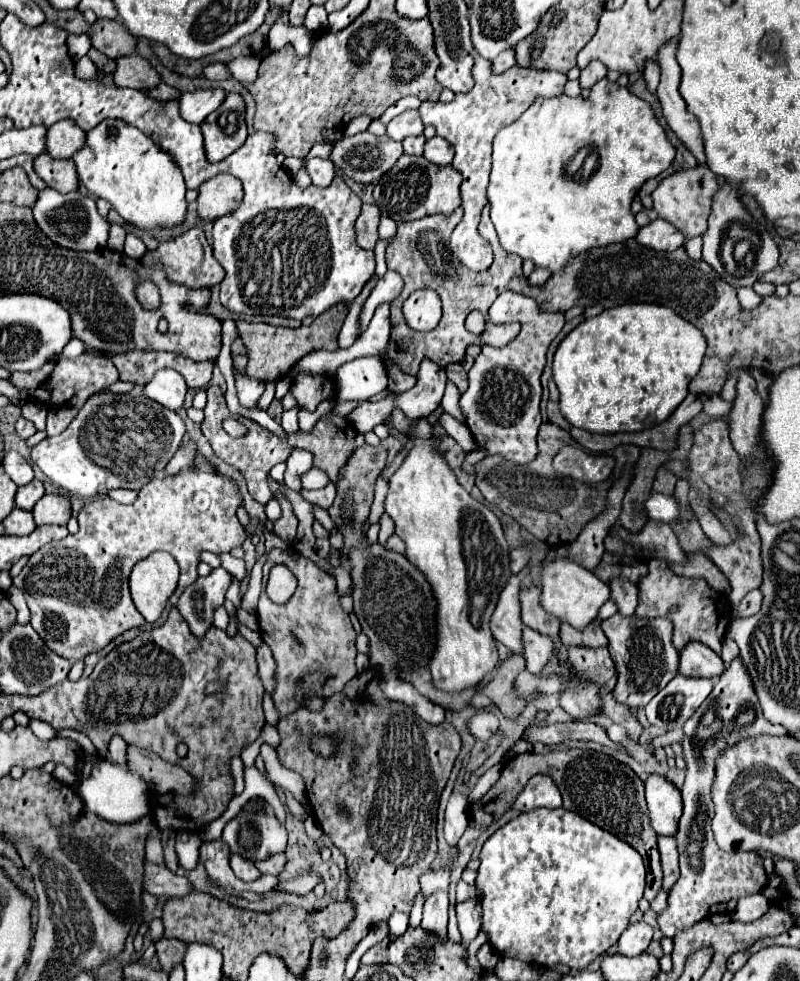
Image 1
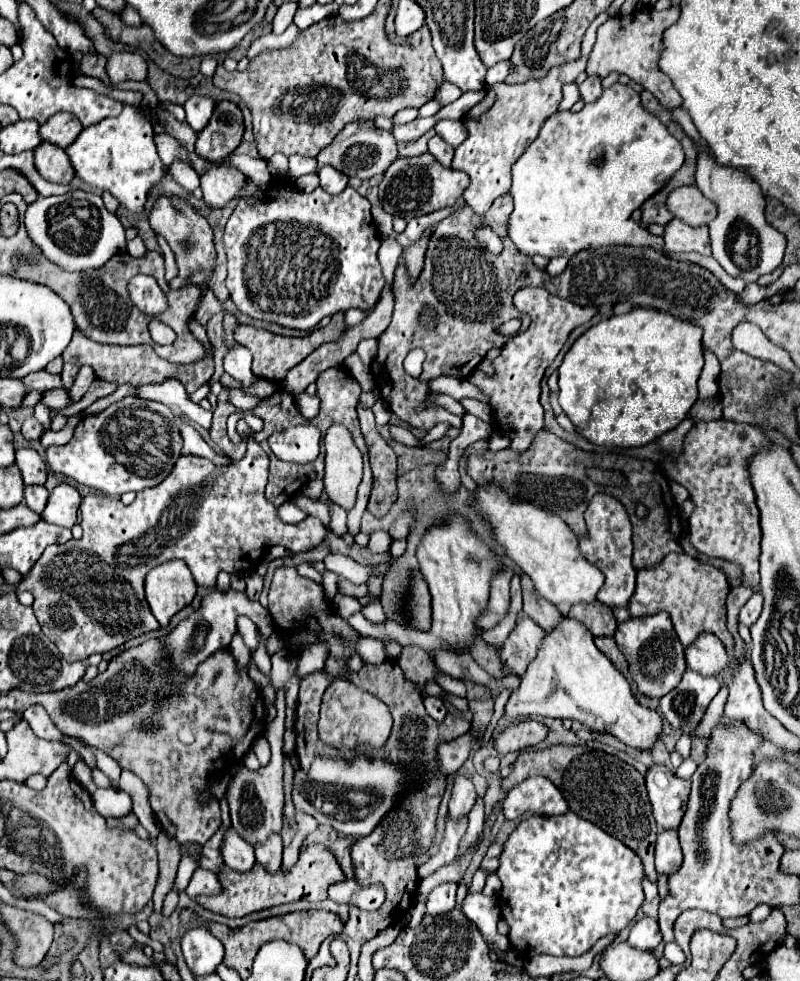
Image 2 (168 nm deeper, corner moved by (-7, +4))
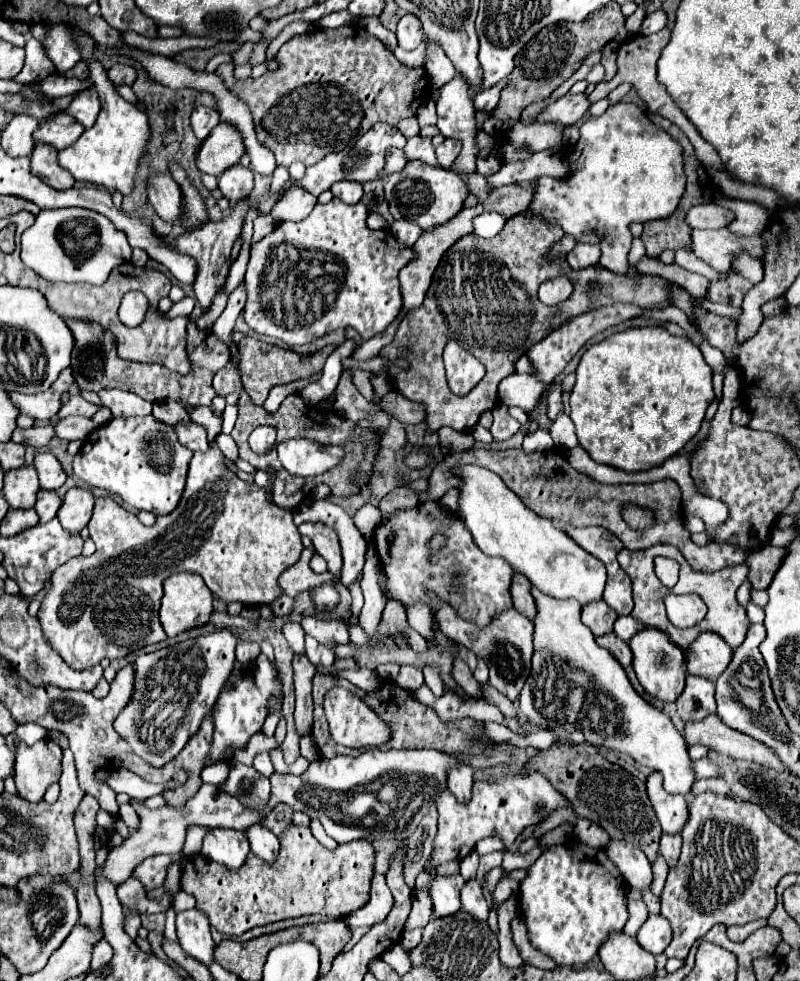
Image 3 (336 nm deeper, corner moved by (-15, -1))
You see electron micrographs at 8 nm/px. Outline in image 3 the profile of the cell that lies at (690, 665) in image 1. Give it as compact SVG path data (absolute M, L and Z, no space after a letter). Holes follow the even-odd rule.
M704 632L686 652L690 674L716 680L732 660L732 648L714 632Z

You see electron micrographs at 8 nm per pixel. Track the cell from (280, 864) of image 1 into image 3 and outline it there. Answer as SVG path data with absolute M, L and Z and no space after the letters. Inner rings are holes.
M254 824L246 830L246 836L250 840L250 850L254 850L258 858L262 858L268 864L276 862L276 856L280 852L280 840L268 828Z

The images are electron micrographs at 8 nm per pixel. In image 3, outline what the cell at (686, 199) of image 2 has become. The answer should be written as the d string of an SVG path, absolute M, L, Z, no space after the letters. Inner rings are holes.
M714 202L692 206L686 214L686 224L690 228L724 228L732 220L732 210L722 208Z

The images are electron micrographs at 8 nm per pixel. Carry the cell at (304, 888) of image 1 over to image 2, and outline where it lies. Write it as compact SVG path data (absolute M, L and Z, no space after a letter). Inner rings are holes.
M308 845L300 851L298 863L284 871L282 867L276 873L268 873L260 863L256 863L250 871L234 871L230 867L220 869L218 881L222 885L222 891L218 895L198 895L196 903L212 913L220 913L224 917L244 917L262 909L270 909L284 903L294 903L300 899L318 903L328 897L328 885L344 881L344 871L334 857L332 851L328 851L326 845Z

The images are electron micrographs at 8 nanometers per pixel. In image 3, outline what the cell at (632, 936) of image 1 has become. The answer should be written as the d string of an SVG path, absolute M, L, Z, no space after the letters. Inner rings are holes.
M648 916L648 920L642 924L642 928L638 930L638 944L652 952L652 954L660 954L666 950L666 946L672 940L672 928L668 926L668 920L664 916Z

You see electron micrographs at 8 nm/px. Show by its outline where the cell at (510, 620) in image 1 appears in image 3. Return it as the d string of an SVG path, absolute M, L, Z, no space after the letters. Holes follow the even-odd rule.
M424 502L412 510L396 512L396 516L376 528L374 544L382 562L382 570L388 576L388 590L404 606L408 606L412 600L422 600L428 604L424 596L424 590L428 588L434 590L444 602L452 604L460 618L482 628L488 626L494 616L512 608L512 566L504 562L504 558L486 556L472 542L472 534L468 534L462 518L446 512L438 502ZM436 532L444 532L448 536L448 544L438 554L430 554L426 542ZM456 570L462 572L462 580L458 590L452 590L450 576Z

